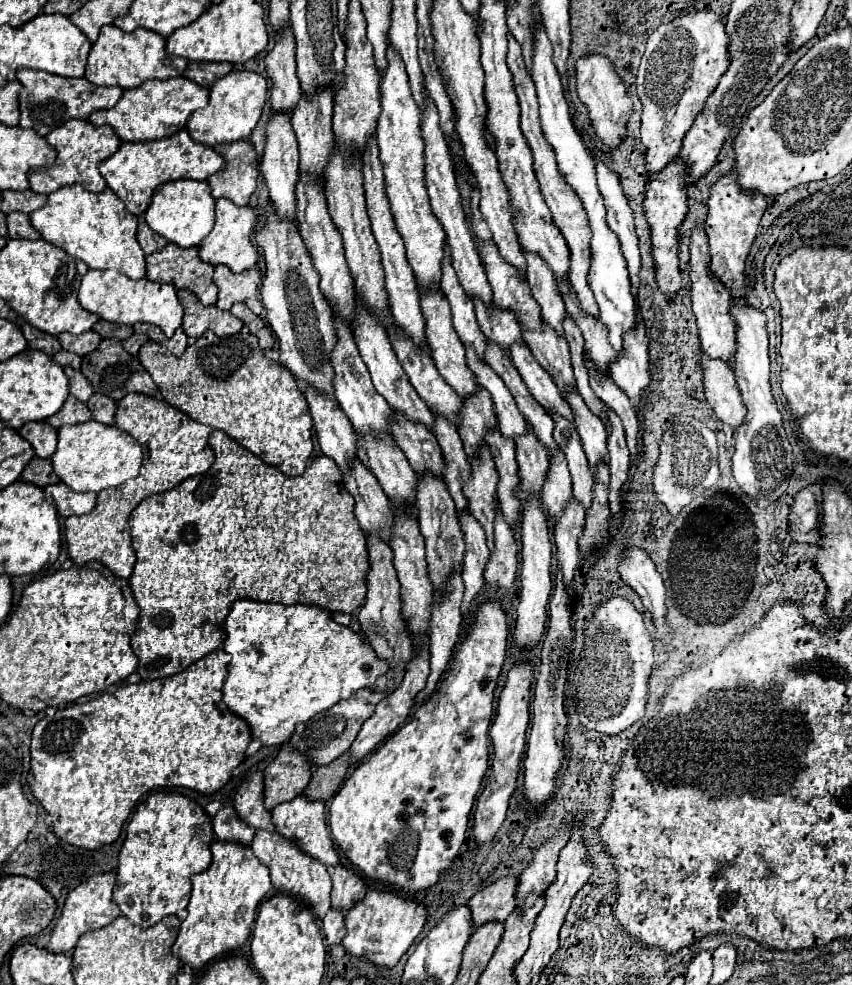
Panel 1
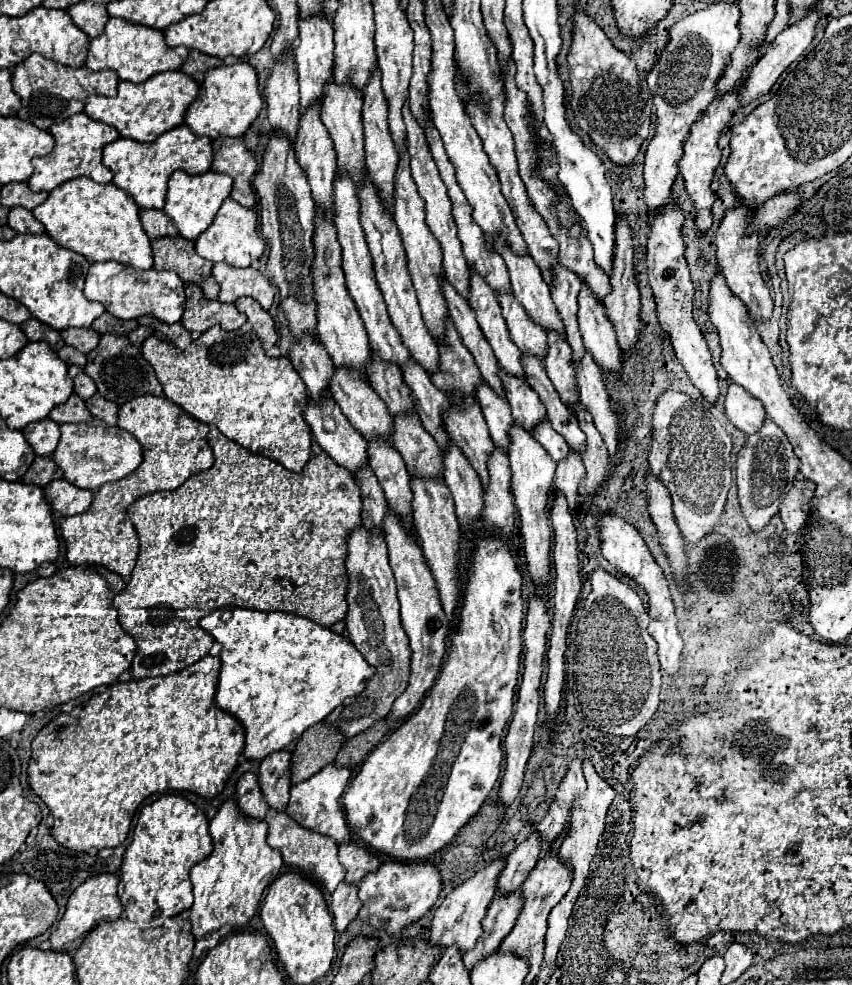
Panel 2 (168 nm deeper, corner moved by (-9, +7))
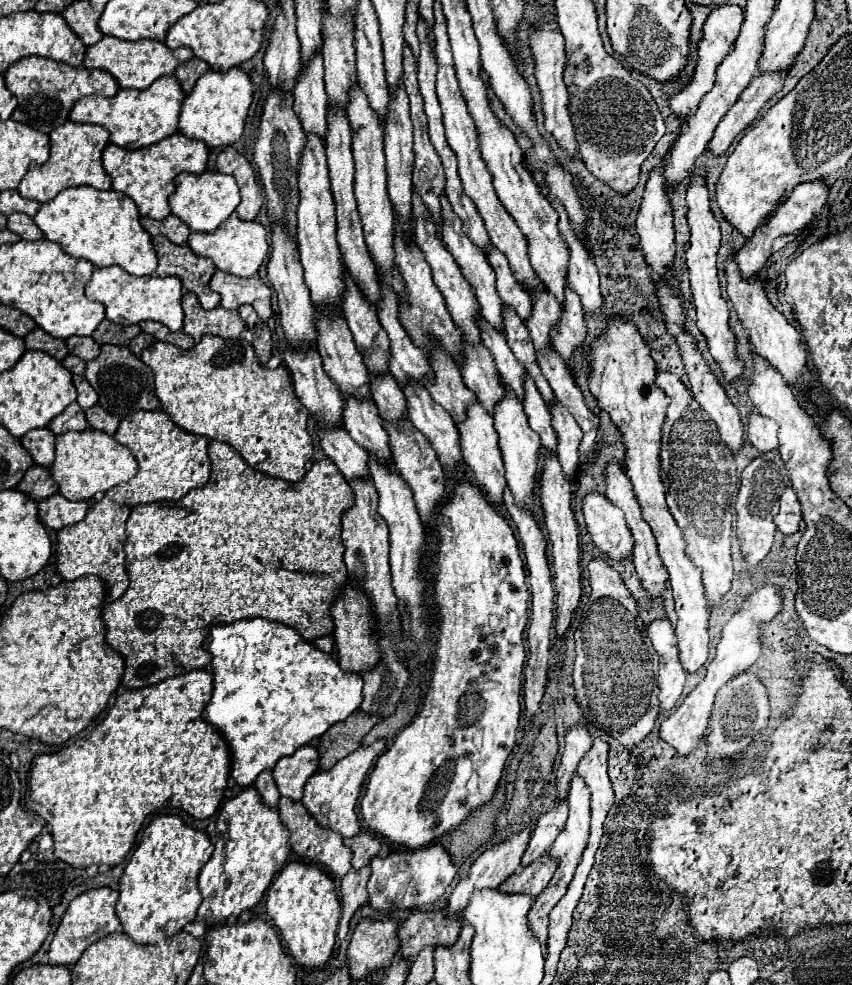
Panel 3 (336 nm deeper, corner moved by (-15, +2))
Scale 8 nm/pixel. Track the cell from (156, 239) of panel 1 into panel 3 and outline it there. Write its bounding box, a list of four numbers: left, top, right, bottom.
[142,215,190,245]

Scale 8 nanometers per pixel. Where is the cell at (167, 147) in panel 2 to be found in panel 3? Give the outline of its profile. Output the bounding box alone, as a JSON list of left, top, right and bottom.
[102,133,208,219]

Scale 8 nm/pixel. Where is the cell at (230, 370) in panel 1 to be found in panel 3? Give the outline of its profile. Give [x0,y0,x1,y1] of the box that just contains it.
[140,335,312,483]

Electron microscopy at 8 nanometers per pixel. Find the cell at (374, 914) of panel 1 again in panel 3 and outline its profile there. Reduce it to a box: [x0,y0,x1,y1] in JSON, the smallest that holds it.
[368,845,456,911]

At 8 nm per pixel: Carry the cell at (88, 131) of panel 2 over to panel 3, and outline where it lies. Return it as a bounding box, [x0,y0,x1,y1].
[18,121,112,203]

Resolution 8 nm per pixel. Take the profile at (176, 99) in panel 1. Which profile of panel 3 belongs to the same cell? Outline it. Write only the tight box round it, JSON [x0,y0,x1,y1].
[70,75,184,149]

